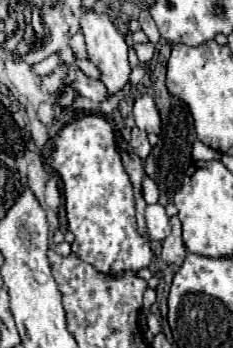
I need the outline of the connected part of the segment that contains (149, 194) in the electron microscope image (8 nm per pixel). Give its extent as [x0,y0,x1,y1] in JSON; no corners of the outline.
[143,177,159,205]

